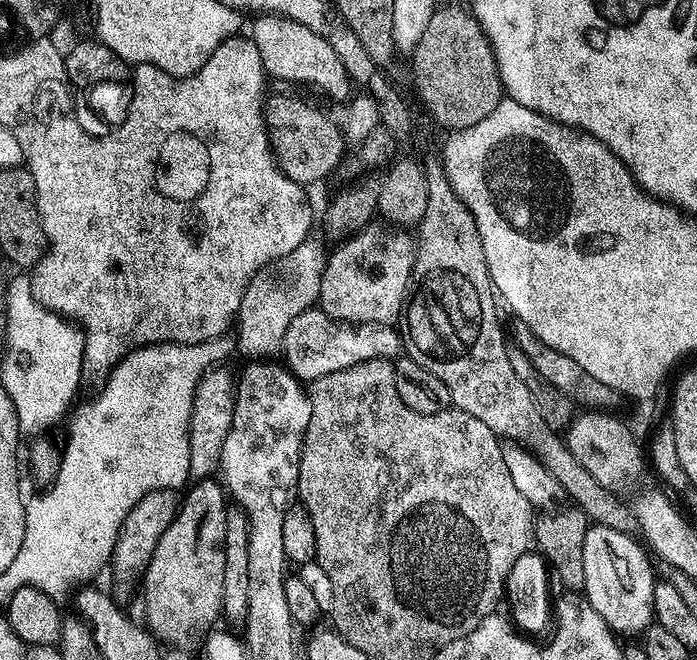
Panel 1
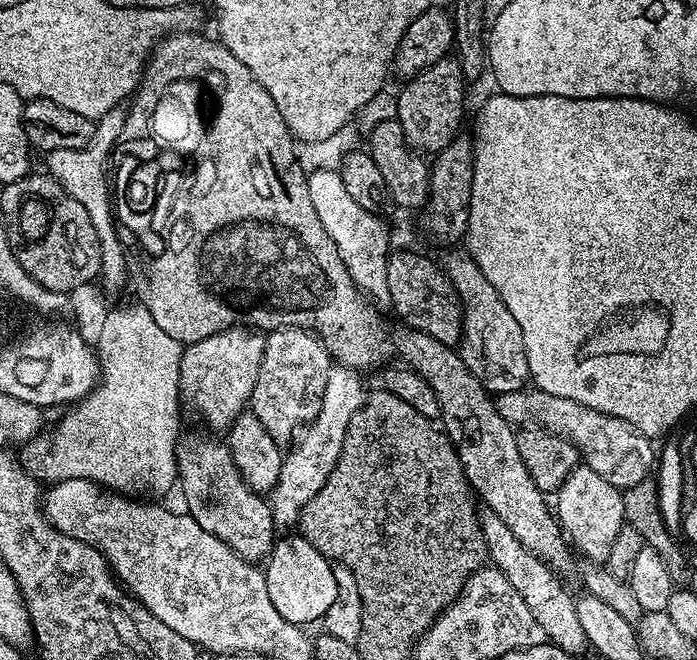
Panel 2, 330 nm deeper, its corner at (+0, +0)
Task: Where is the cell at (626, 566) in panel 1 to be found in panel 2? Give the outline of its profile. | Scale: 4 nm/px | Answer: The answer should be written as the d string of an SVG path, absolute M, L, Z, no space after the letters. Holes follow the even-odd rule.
M578 466L555 492L554 511L575 551L579 555L581 552L585 561L607 565L610 550L614 550L614 538L618 538L618 530L622 530L626 523L623 491L606 482L602 474L596 474L586 466Z

